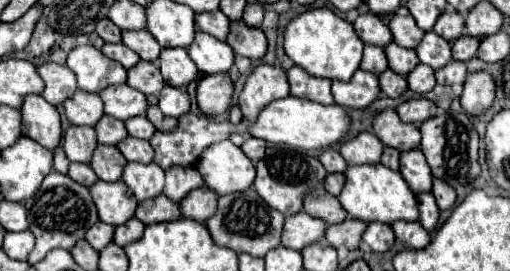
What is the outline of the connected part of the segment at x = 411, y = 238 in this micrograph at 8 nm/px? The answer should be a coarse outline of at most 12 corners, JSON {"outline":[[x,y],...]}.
{"outline":[[394,222],[396,238],[408,248],[430,244],[430,234],[420,222]]}

